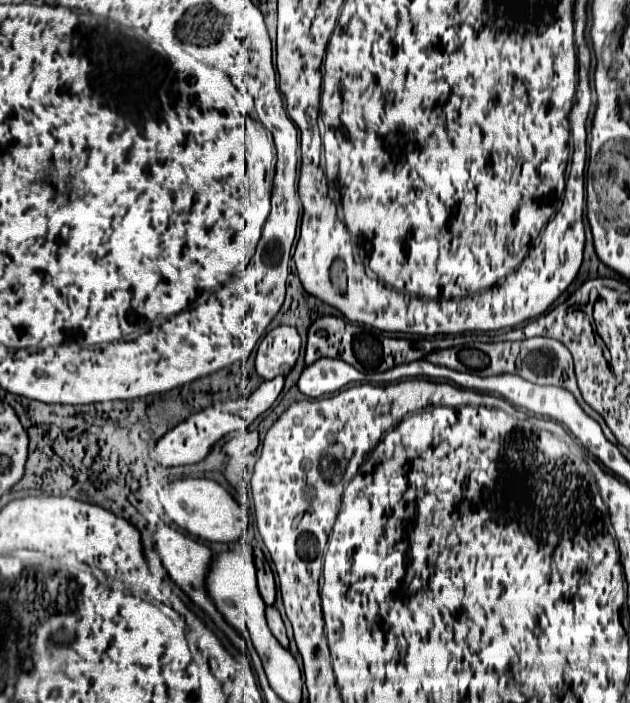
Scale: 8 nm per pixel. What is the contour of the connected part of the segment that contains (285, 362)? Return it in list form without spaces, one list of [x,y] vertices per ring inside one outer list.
[[[276,327],[258,345],[256,371],[262,379],[274,379],[276,375],[288,375],[298,361],[302,339],[296,327]]]

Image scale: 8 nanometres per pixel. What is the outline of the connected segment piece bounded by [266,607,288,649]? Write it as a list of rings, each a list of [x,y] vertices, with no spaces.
[[[268,607],[266,609],[266,617],[268,617],[268,627],[274,633],[274,637],[280,641],[280,645],[284,645],[284,649],[288,649],[288,637],[286,637],[286,629],[284,629],[284,621],[278,613],[276,607]]]

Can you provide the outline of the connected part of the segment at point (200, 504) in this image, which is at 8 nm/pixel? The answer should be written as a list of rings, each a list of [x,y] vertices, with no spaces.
[[[178,479],[160,491],[160,501],[166,515],[184,531],[212,543],[242,541],[248,533],[248,513],[222,485],[210,479]]]

